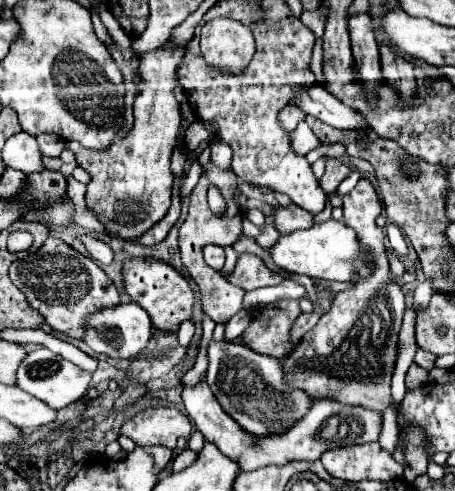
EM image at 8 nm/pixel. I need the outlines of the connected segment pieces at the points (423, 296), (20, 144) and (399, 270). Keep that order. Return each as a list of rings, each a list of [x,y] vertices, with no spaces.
[[[426,279],[424,283],[420,283],[420,285],[416,287],[416,291],[414,291],[412,309],[414,309],[414,311],[418,311],[422,305],[428,305],[428,301],[430,301],[432,293],[434,293],[434,291],[430,289],[430,279]]]
[[[16,133],[12,135],[4,149],[2,149],[2,159],[6,167],[14,167],[20,169],[24,173],[32,173],[32,171],[42,171],[44,163],[42,163],[42,155],[38,151],[38,143],[32,135],[26,133]]]
[[[388,247],[388,257],[390,257],[390,269],[392,269],[392,275],[402,277],[402,275],[404,275],[404,271],[406,271],[404,261],[402,261],[396,253],[392,253],[392,251],[390,251],[390,247]]]

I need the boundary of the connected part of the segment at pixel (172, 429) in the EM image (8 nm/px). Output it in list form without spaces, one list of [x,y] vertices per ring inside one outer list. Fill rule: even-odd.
[[[146,407],[126,419],[120,433],[136,445],[164,445],[174,449],[178,437],[190,437],[192,423],[176,407]]]

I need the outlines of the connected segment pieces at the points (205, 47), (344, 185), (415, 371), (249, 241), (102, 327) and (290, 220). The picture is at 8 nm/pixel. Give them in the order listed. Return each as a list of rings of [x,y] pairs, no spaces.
[[[226,17],[204,23],[200,49],[208,65],[230,75],[239,74],[256,51],[252,31],[240,21]]]
[[[352,171],[352,173],[350,173],[350,177],[346,177],[346,179],[344,179],[344,181],[338,185],[338,191],[336,191],[336,193],[338,193],[340,197],[348,195],[348,193],[350,193],[350,191],[356,187],[358,179],[360,179],[360,173],[358,173],[358,171]]]
[[[412,363],[408,373],[406,373],[406,387],[408,389],[416,389],[416,387],[422,387],[428,383],[428,371],[422,369],[420,365]]]
[[[242,234],[232,246],[239,254],[248,252],[258,255],[269,269],[272,269],[273,271],[278,270],[278,267],[274,265],[268,251],[260,247],[254,238]]]
[[[128,303],[128,305],[118,305],[114,309],[104,309],[96,315],[92,315],[86,323],[84,341],[96,353],[102,353],[102,355],[108,355],[108,357],[134,359],[140,351],[146,349],[150,337],[152,337],[152,323],[150,323],[148,313],[140,305]]]
[[[278,211],[274,213],[276,229],[280,233],[292,233],[298,229],[312,227],[312,213],[308,211]]]

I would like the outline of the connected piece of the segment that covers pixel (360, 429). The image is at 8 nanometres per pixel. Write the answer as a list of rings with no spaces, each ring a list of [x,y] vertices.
[[[202,381],[198,387],[184,387],[182,399],[186,405],[188,417],[194,421],[194,425],[204,435],[204,439],[214,443],[232,461],[238,461],[240,471],[254,471],[254,469],[268,467],[268,465],[282,467],[292,461],[316,461],[322,457],[324,451],[330,451],[342,445],[376,441],[382,429],[382,413],[364,409],[364,407],[352,407],[352,405],[338,403],[332,399],[318,399],[310,407],[306,417],[302,417],[302,421],[294,423],[284,433],[276,433],[268,437],[254,437],[246,433],[230,415],[224,413],[224,409],[218,405],[206,381]]]

